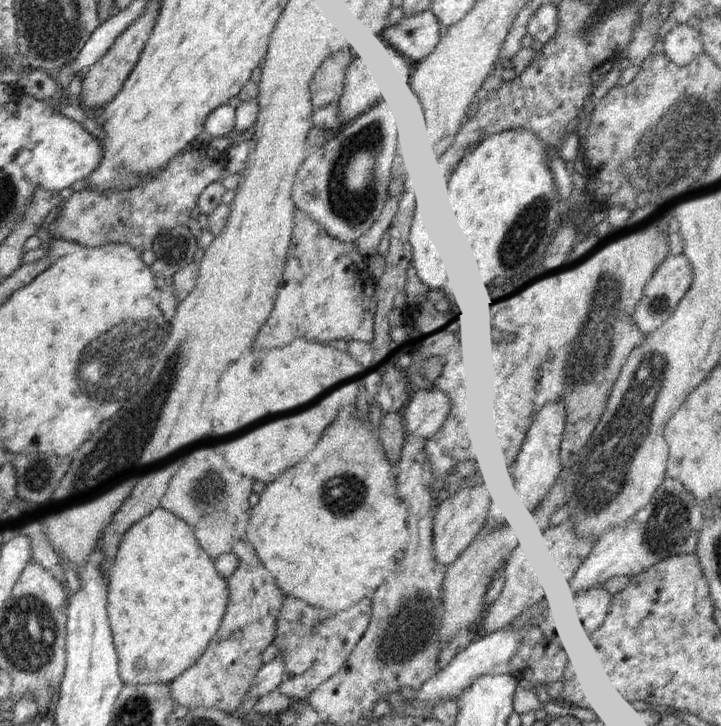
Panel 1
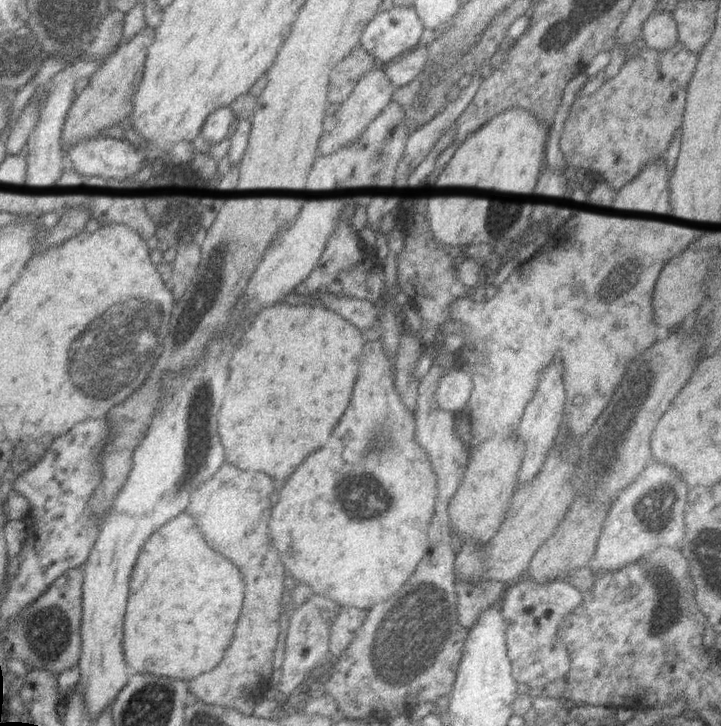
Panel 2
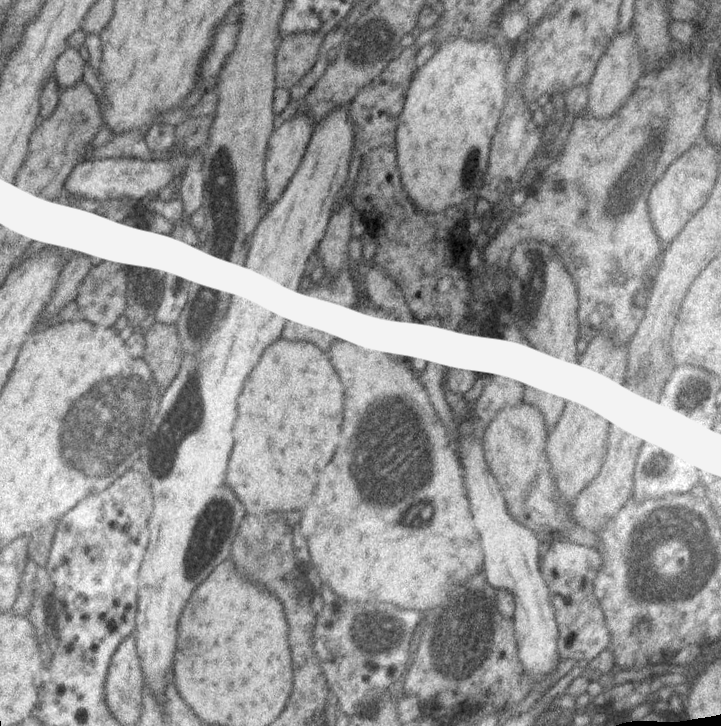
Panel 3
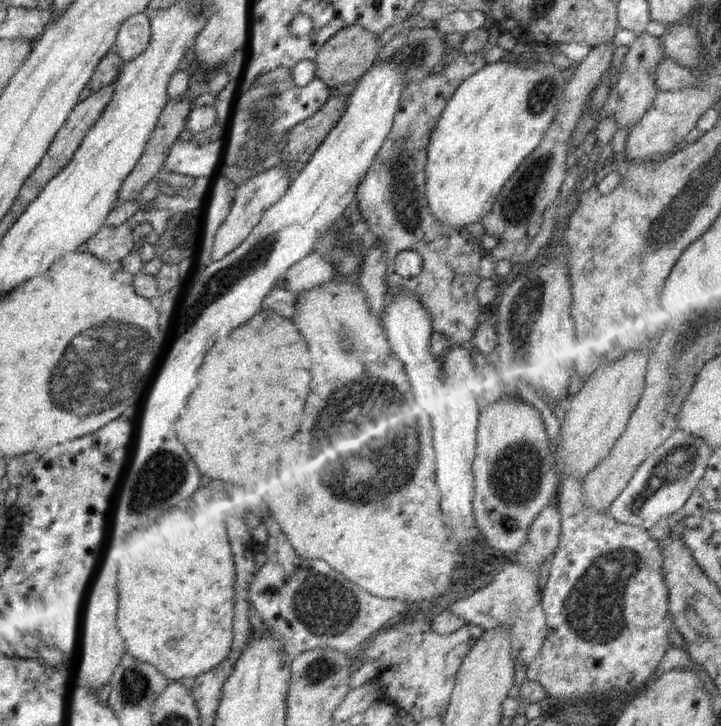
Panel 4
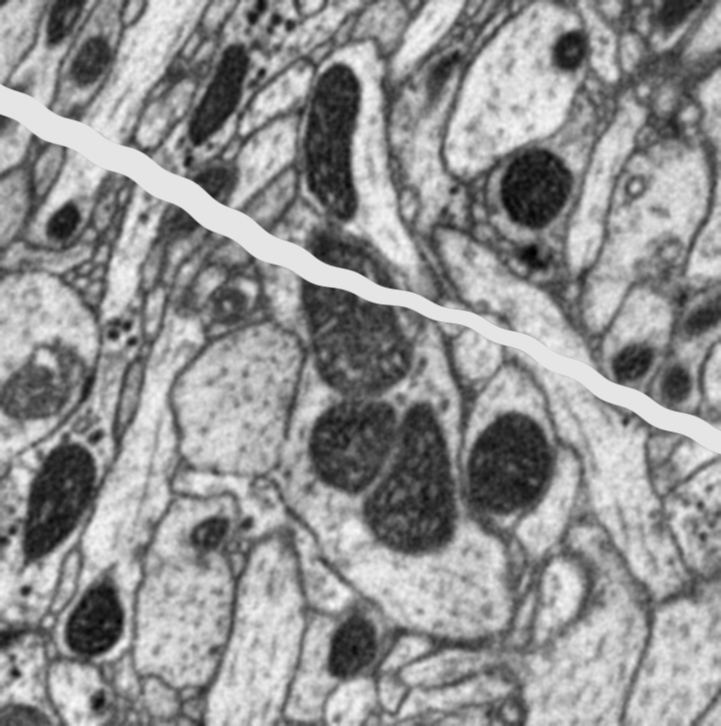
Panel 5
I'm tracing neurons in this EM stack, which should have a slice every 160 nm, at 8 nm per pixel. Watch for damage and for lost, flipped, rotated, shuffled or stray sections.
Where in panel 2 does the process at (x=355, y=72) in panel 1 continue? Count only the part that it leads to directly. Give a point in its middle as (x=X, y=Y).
(x=375, y=91)

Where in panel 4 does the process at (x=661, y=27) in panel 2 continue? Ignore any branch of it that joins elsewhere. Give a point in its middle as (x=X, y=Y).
(x=634, y=16)

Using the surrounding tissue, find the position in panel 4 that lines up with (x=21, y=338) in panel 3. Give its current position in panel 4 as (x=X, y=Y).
(x=48, y=257)

